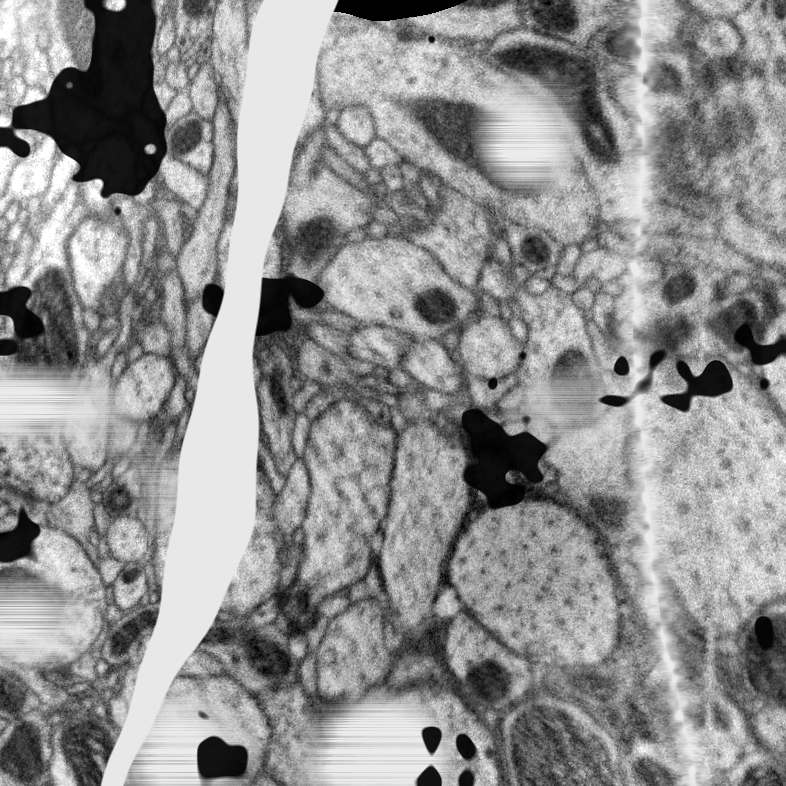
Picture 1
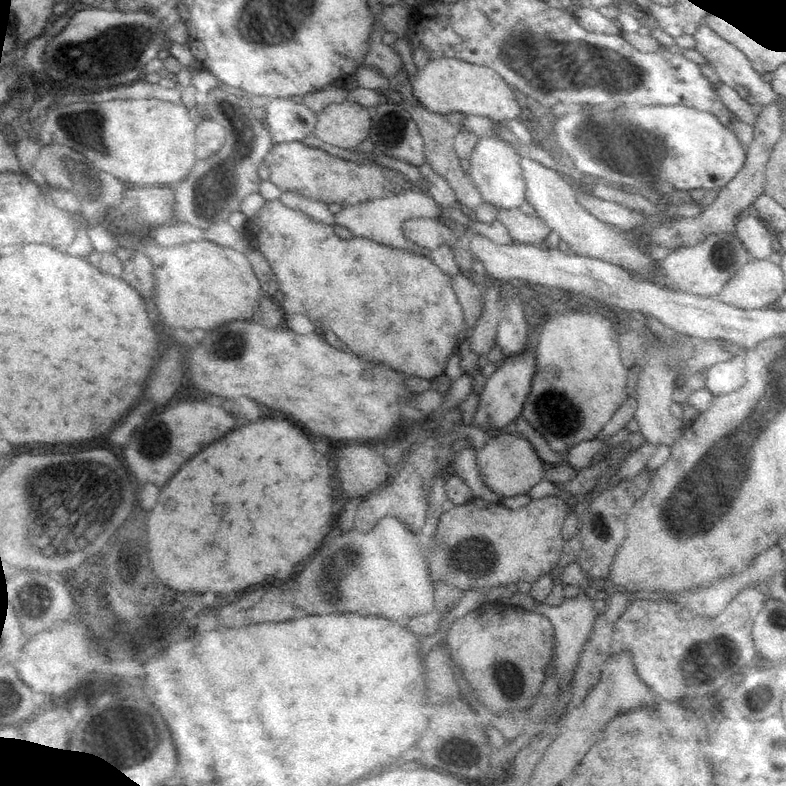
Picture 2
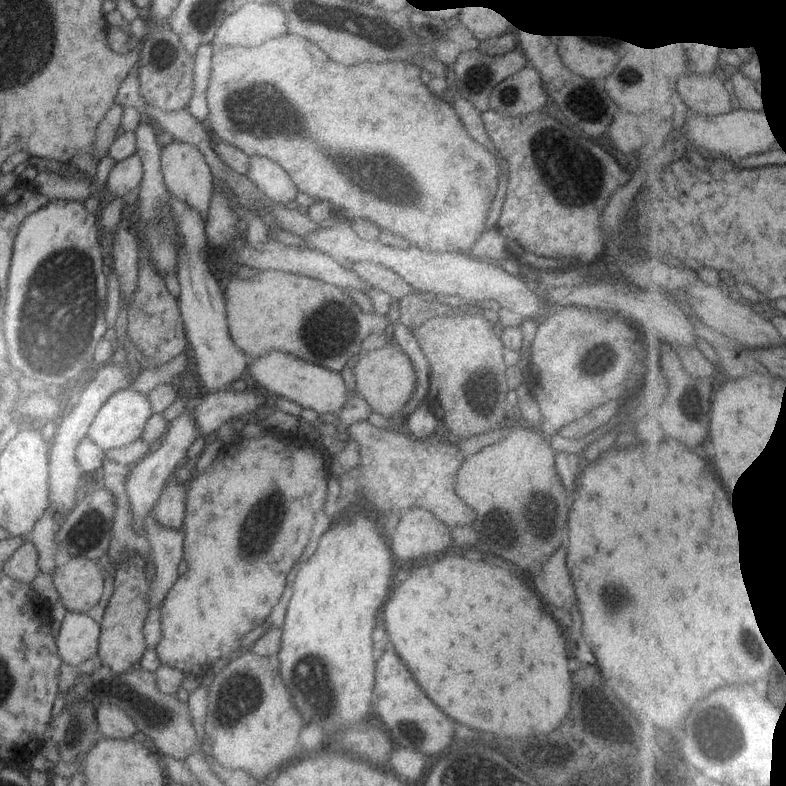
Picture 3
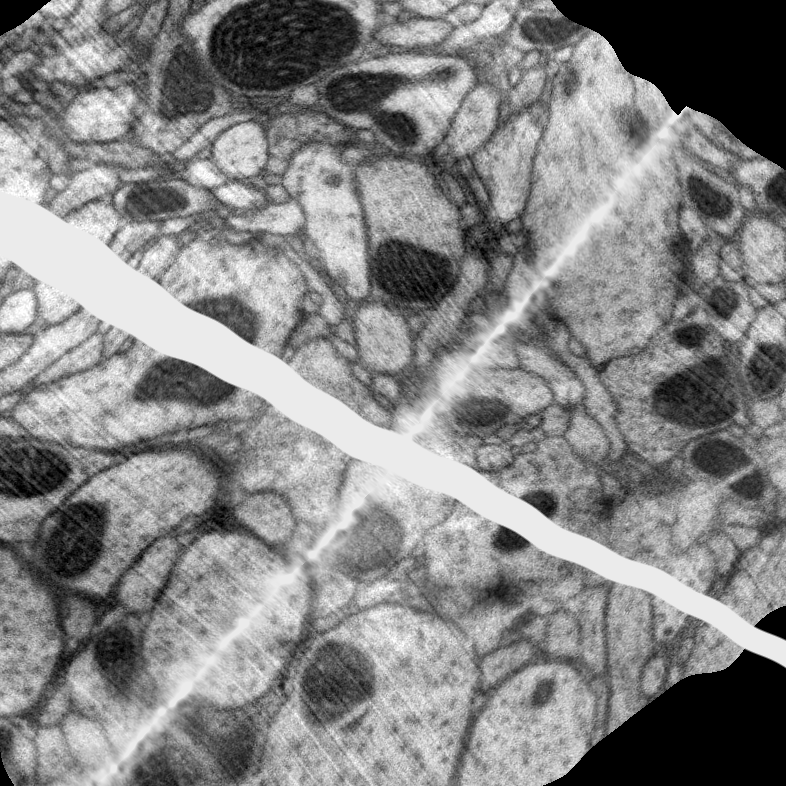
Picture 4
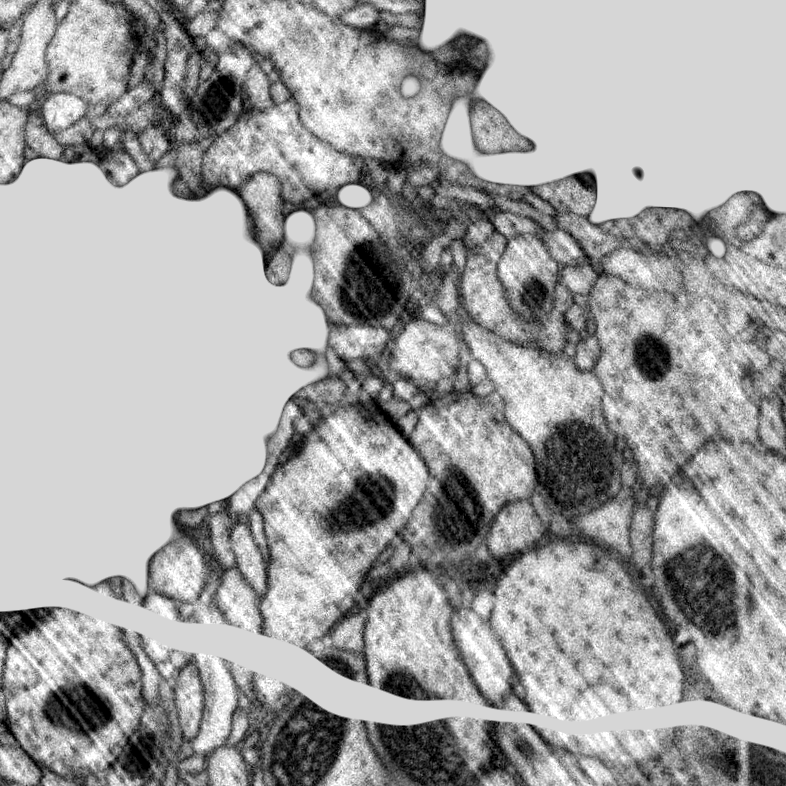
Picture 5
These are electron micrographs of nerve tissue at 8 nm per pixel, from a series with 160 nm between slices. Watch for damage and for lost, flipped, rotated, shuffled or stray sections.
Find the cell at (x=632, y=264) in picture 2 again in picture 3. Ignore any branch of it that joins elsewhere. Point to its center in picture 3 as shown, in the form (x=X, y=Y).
(x=63, y=473)

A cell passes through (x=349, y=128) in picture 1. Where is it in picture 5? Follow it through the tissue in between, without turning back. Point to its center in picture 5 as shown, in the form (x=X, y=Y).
(x=272, y=141)

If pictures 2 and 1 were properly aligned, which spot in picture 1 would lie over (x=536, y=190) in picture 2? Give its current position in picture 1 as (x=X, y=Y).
(x=160, y=336)

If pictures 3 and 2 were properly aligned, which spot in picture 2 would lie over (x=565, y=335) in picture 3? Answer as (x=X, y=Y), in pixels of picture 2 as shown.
(x=532, y=637)

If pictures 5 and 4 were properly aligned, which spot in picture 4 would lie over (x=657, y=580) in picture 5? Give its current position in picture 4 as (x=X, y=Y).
(x=314, y=641)

